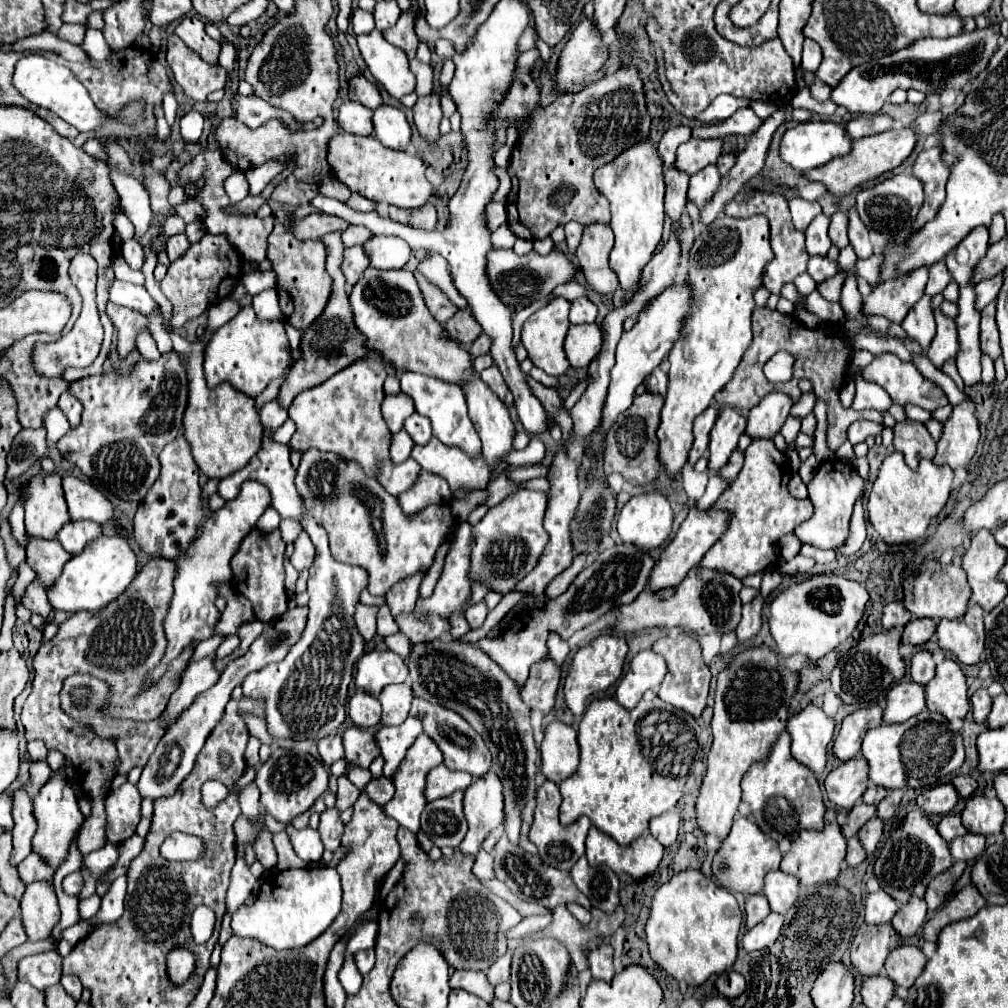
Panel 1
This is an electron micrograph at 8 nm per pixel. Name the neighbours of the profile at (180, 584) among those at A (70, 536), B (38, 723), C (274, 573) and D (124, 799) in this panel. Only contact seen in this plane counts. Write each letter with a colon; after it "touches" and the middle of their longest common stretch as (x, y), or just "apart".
A: apart
B: touches (165, 638)
C: touches (235, 554)
D: apart

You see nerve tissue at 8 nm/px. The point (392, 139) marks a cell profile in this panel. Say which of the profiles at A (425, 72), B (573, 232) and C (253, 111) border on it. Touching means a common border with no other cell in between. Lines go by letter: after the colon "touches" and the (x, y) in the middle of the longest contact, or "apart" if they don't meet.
A: apart
B: apart
C: apart

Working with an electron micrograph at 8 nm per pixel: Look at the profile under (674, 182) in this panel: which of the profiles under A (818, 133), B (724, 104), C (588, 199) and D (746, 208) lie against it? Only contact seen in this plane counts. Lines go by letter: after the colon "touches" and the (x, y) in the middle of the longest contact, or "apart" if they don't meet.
A: apart
B: apart
C: apart
D: apart

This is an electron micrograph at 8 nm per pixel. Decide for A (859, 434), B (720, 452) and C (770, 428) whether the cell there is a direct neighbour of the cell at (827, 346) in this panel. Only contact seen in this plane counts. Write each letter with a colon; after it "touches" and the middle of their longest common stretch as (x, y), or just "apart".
A: touches (860, 420)
B: touches (734, 408)
C: touches (768, 393)

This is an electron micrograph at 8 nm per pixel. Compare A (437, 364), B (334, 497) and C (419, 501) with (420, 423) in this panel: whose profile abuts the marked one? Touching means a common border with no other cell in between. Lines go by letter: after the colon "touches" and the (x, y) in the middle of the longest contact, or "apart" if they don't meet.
A: apart
B: apart
C: apart

